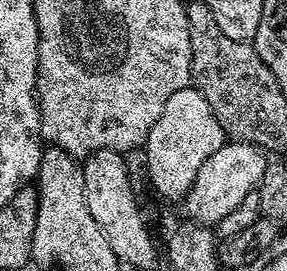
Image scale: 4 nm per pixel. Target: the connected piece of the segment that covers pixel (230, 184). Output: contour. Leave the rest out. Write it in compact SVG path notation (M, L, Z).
M227 142L223 144L204 166L196 174L192 186L188 190L184 207L191 221L195 224L205 224L207 226L217 226L220 218L226 217L248 194L257 189L258 184L264 178L264 170L268 163L267 153L251 144L239 144L237 142Z

